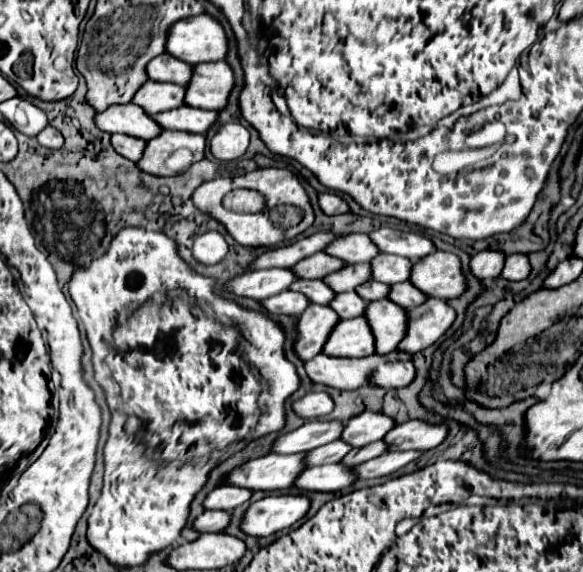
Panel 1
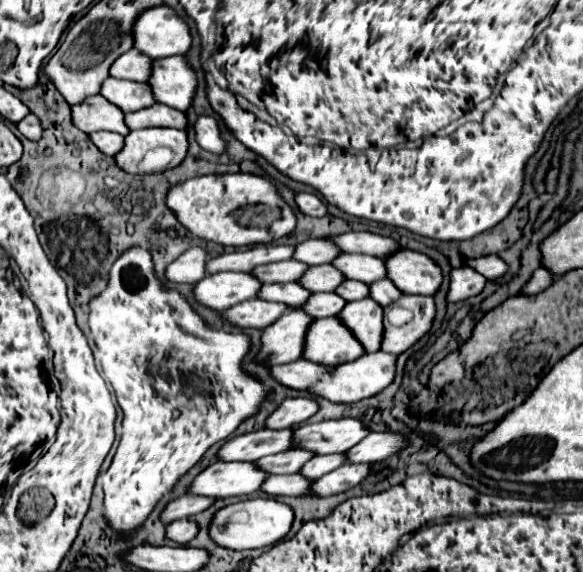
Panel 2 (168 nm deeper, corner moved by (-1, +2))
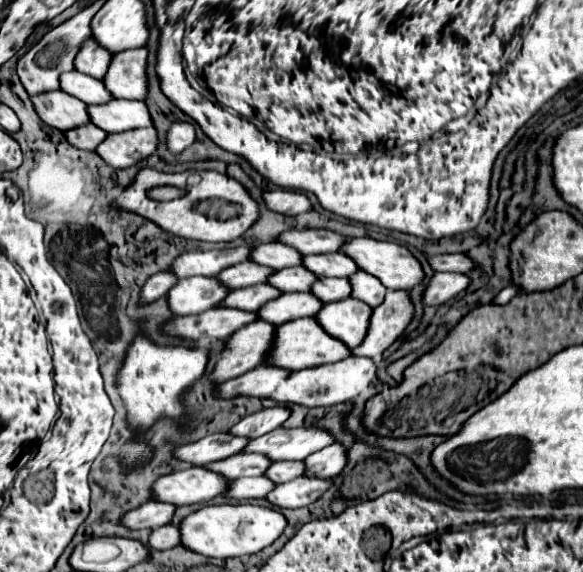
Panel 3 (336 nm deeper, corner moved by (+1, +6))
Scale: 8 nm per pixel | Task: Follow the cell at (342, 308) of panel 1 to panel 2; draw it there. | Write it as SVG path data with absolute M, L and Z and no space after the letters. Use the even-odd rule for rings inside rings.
M318 292L304 304L304 310L312 314L312 318L326 318L338 316L340 310L346 306L346 300L340 298L336 292Z

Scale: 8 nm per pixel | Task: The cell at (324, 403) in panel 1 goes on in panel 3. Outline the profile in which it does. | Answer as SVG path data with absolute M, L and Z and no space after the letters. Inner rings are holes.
M274 406L274 408L266 408L260 410L256 414L250 414L246 418L242 418L238 424L234 424L228 434L234 436L244 436L244 438L258 438L262 434L268 434L270 430L282 426L282 422L290 416L290 410L284 406Z

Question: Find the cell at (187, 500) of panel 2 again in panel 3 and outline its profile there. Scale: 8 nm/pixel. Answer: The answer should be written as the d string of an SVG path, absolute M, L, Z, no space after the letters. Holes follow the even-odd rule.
M146 502L142 506L138 506L138 510L130 510L130 514L126 514L126 518L122 518L122 526L130 528L130 530L142 530L142 528L158 528L164 526L172 520L176 506L170 504L162 504L162 502Z

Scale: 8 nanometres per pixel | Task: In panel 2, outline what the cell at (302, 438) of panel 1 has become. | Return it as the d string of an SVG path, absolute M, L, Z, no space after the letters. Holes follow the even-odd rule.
M286 428L286 430L258 430L258 432L250 432L244 436L236 436L234 440L226 442L218 456L220 460L244 460L244 462L256 462L264 456L270 454L278 454L278 452L286 452L292 450L292 434L294 430Z

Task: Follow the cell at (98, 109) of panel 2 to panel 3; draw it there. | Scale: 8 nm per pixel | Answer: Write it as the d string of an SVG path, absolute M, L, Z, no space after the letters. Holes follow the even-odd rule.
M52 90L46 94L36 94L30 98L34 104L34 110L38 118L42 118L44 124L56 128L56 130L70 130L74 126L86 124L88 114L86 114L86 104L80 102L78 98L70 98L70 94Z

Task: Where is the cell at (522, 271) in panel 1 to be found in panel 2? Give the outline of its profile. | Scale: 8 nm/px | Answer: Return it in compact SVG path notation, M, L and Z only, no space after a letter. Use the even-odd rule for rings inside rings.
M496 254L482 256L482 258L476 258L476 260L468 260L466 266L472 266L474 270L478 270L488 280L496 280L496 278L500 278L508 272L508 264Z

